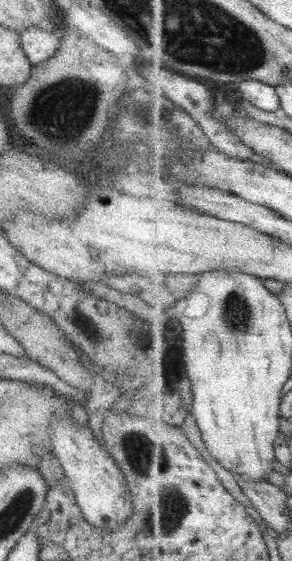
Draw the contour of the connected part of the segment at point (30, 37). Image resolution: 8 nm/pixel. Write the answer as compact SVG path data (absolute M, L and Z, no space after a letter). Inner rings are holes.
M30 26L24 33L18 34L20 46L33 65L48 60L58 48L61 33L52 34L52 32L50 28Z

